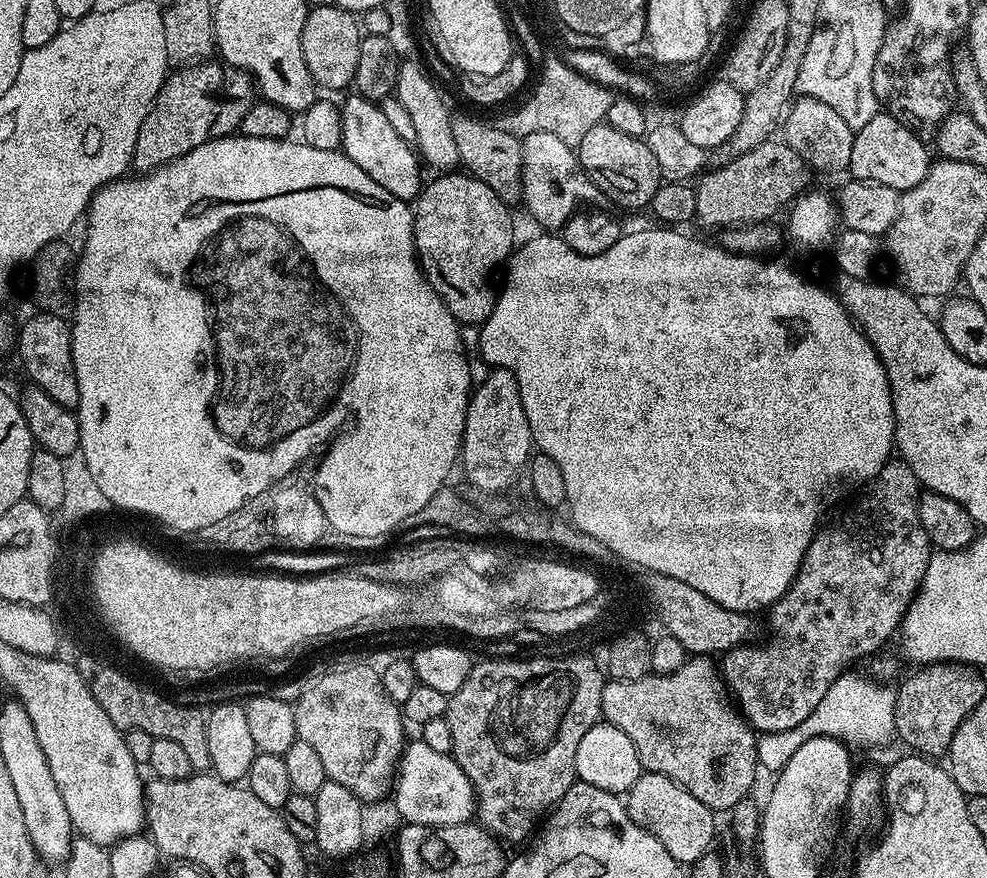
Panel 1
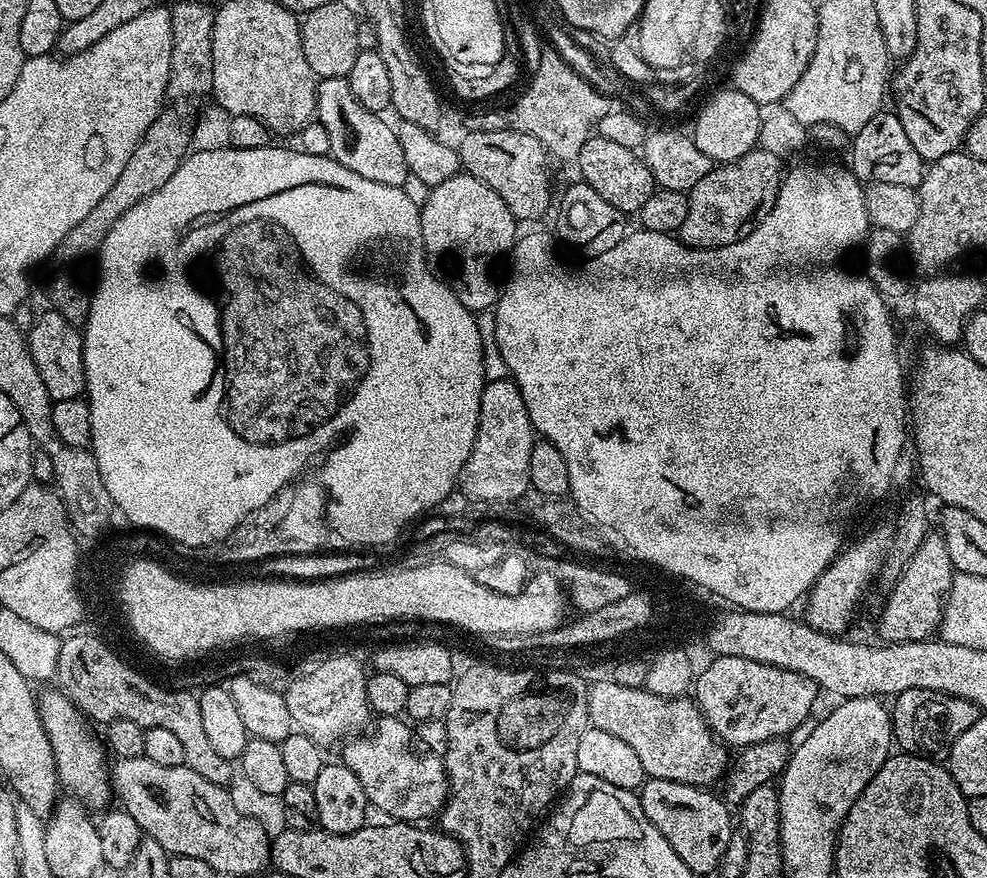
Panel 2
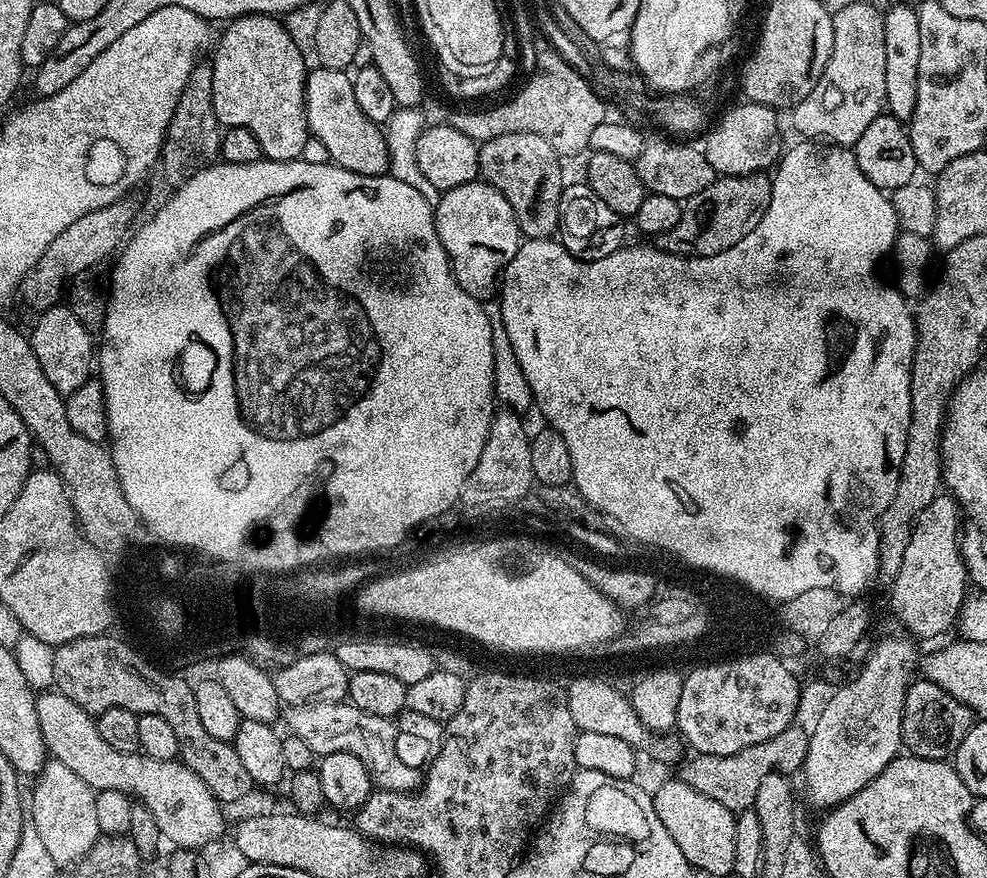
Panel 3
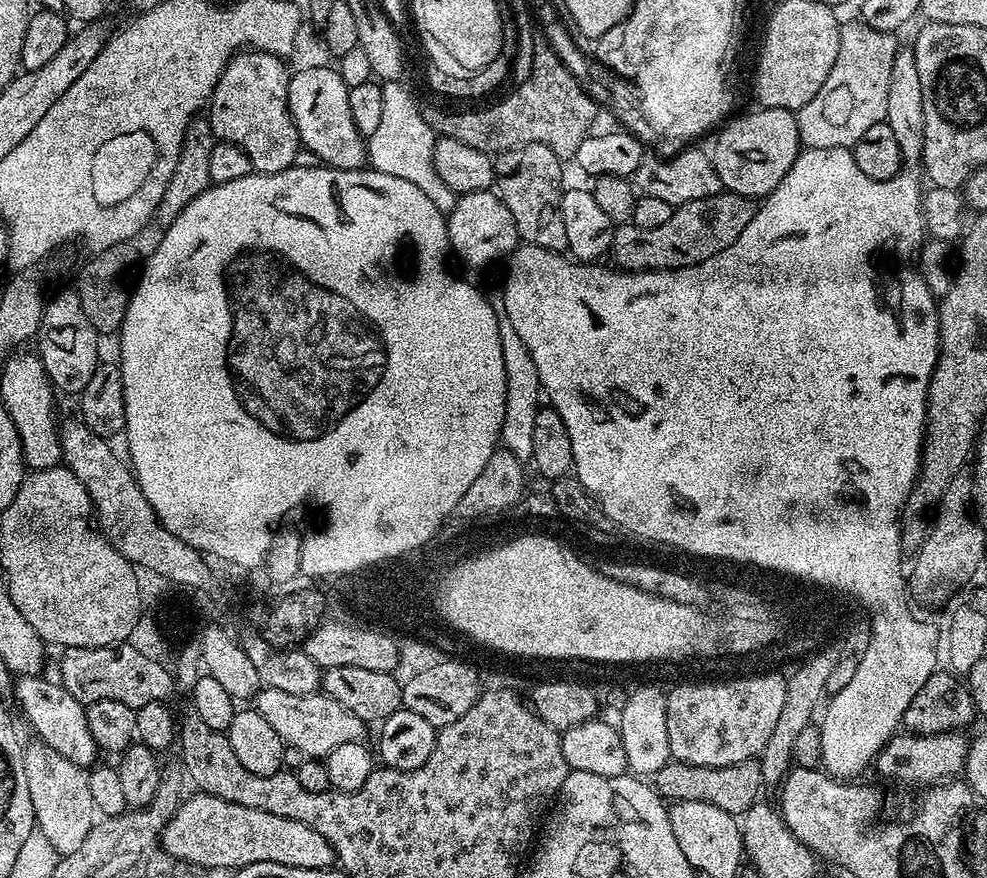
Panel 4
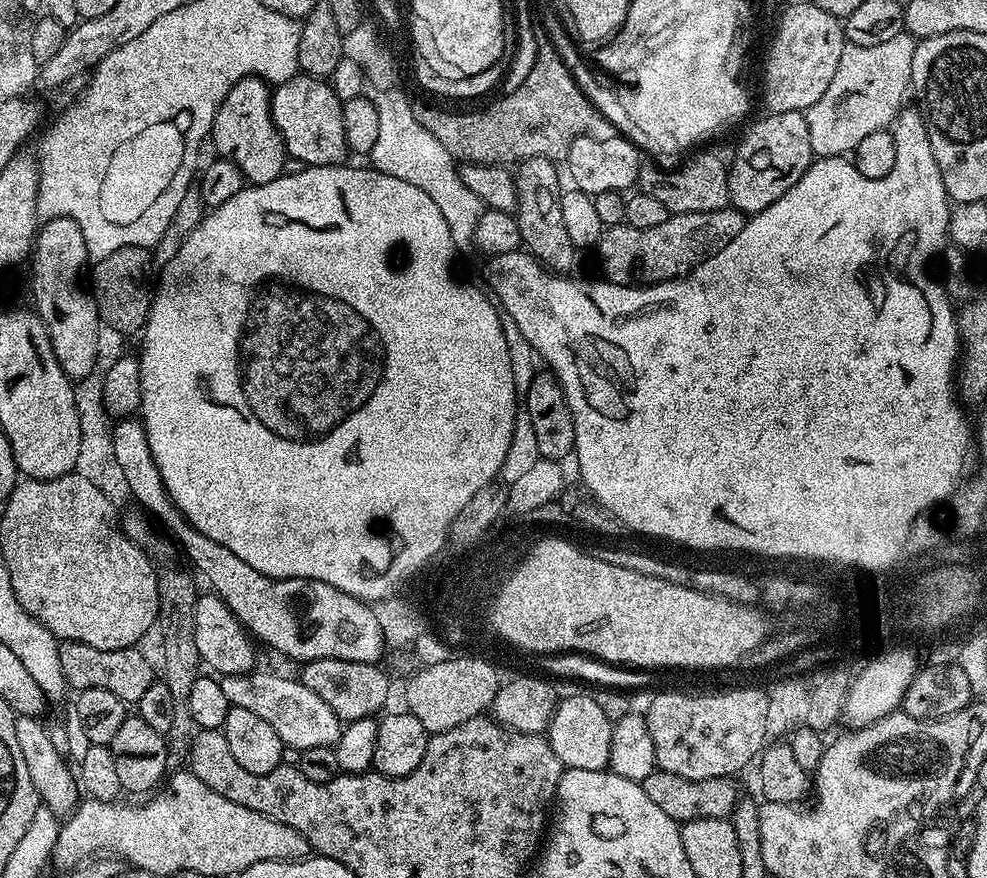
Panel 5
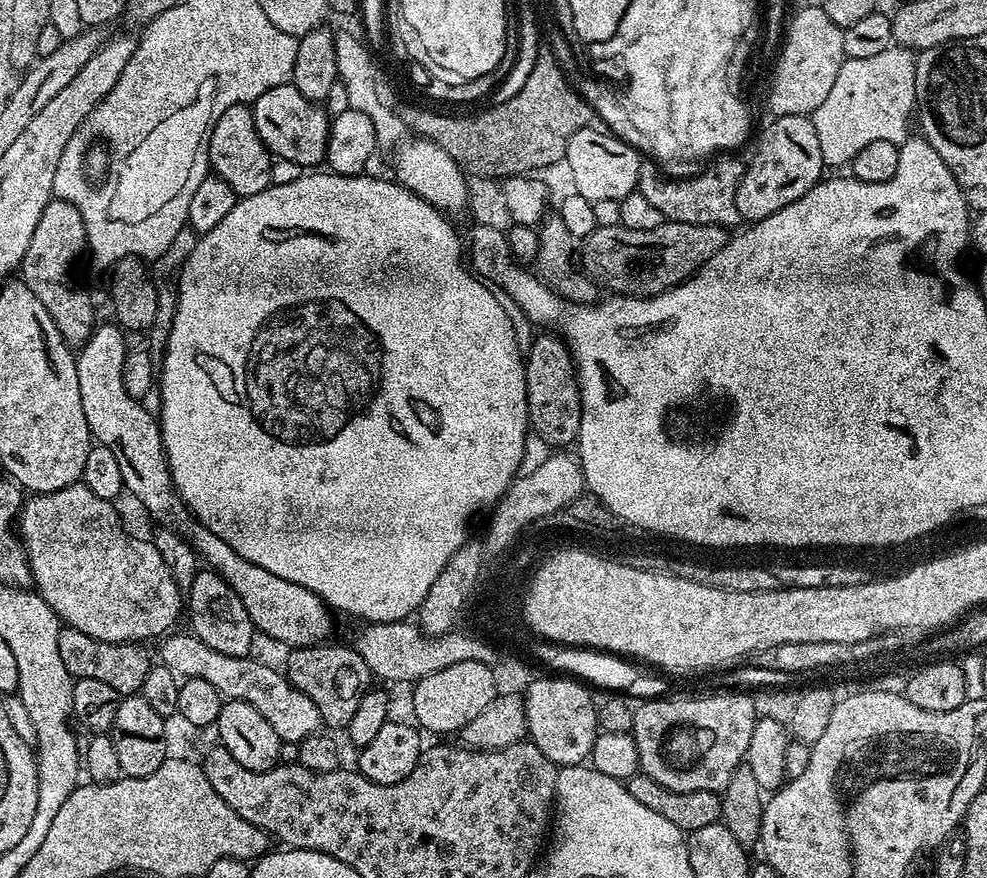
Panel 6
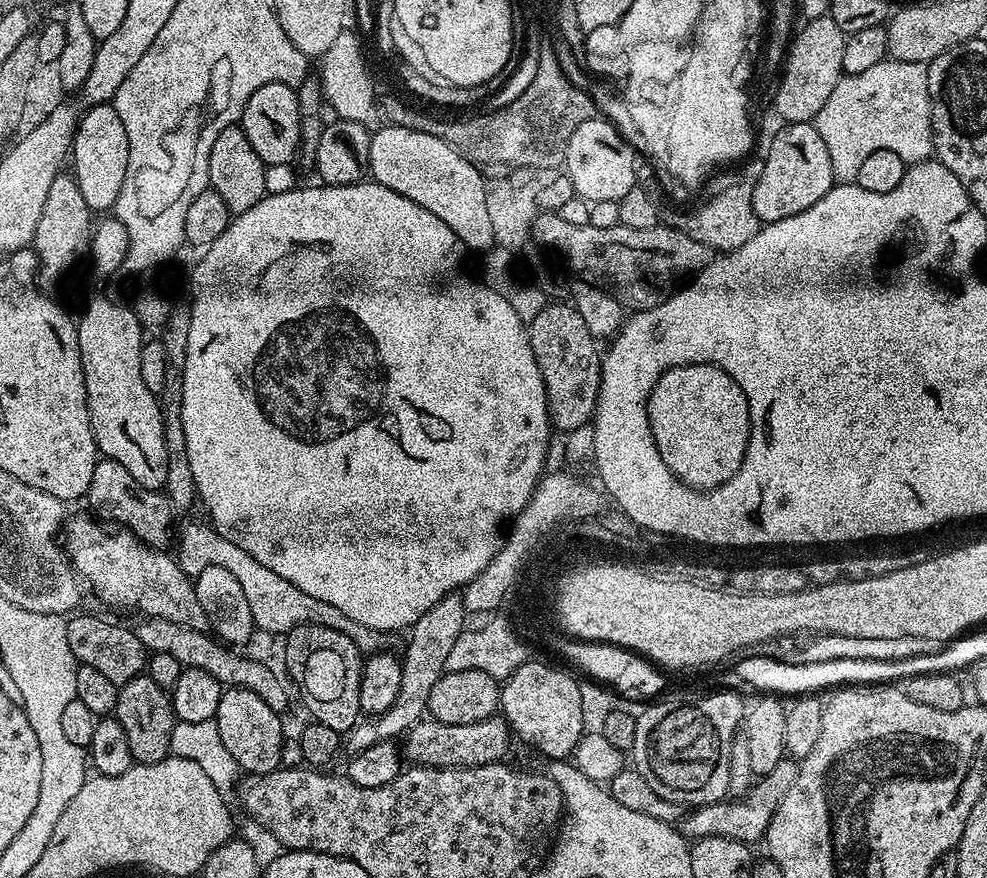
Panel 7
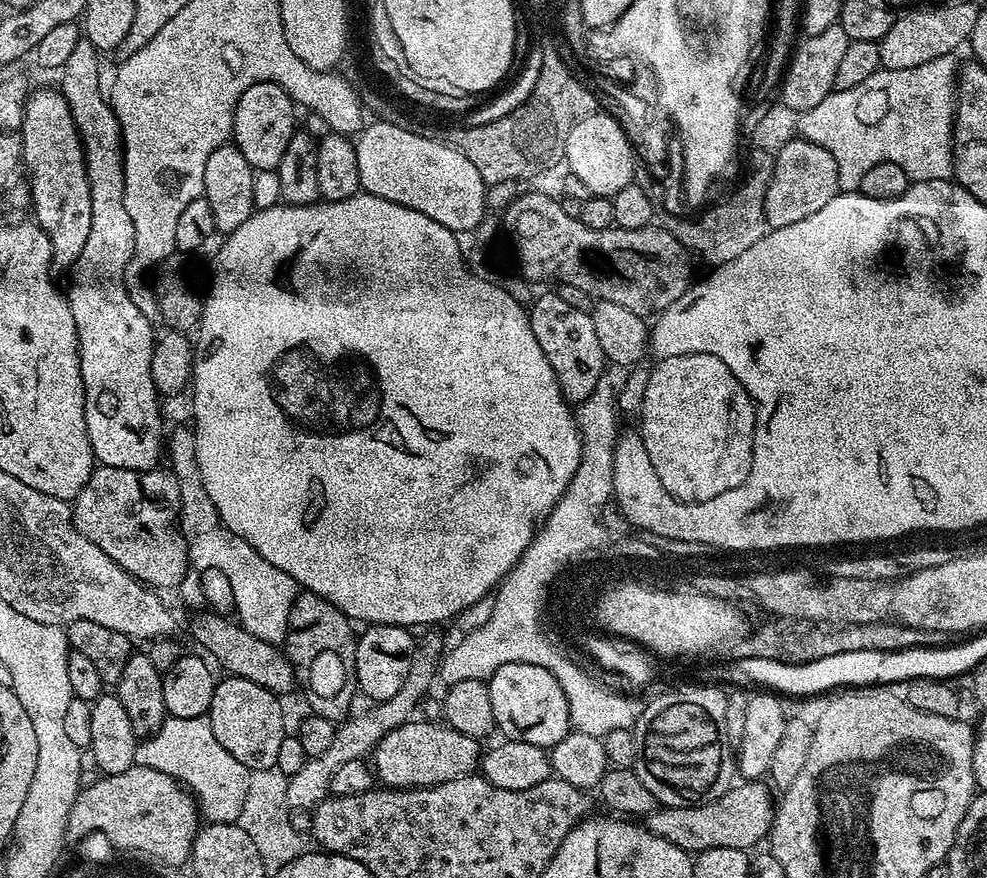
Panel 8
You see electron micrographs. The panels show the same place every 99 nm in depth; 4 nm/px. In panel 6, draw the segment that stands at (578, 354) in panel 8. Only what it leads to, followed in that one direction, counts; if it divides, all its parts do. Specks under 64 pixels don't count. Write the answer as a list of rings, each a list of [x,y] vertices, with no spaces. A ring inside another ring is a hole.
[[[537,335],[532,342],[532,351],[527,353],[524,362],[528,391],[528,423],[531,431],[537,436],[546,438],[546,442],[551,444],[553,449],[564,450],[579,441],[582,398],[572,352],[559,335],[552,335]]]

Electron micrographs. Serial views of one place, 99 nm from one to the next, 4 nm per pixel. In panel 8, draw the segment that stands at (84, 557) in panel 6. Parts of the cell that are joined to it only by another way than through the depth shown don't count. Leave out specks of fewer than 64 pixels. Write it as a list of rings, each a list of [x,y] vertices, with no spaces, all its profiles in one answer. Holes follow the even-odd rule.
[[[204,610],[197,616],[200,617],[192,624],[193,638],[205,648],[203,651],[217,665],[220,663],[225,668],[223,671],[227,675],[250,678],[250,682],[258,682],[258,686],[277,694],[285,694],[284,692],[297,687],[296,675],[292,664],[288,661],[287,651],[283,647],[270,642],[262,642],[262,638],[254,638],[250,630],[246,630],[239,622],[227,615]]]

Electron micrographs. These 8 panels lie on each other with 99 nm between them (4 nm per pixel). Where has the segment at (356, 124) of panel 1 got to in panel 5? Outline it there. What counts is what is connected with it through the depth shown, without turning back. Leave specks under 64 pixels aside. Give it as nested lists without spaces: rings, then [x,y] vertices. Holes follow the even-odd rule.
[[[297,74],[286,82],[272,88],[272,121],[278,126],[280,136],[284,139],[285,153],[300,158],[306,165],[321,168],[331,164],[344,164],[348,155],[346,134],[342,130],[342,102],[334,94],[331,83],[319,76]]]

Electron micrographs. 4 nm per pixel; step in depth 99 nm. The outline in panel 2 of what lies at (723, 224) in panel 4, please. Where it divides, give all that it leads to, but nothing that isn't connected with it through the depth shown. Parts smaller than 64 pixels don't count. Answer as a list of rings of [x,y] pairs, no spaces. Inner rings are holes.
[[[757,146],[734,162],[713,166],[688,193],[686,222],[682,222],[679,239],[691,248],[721,248],[746,238],[774,210],[785,173],[780,164],[781,157]]]

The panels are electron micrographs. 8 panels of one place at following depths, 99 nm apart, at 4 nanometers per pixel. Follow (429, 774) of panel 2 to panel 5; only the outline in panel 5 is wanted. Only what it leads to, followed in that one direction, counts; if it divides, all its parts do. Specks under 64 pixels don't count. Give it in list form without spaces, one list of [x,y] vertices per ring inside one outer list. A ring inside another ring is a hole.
[[[253,670],[241,676],[220,676],[222,690],[233,708],[250,710],[263,718],[286,748],[296,748],[300,753],[310,750],[310,746],[335,746],[340,737],[342,721],[340,717],[309,690],[298,678],[279,676],[276,672]]]

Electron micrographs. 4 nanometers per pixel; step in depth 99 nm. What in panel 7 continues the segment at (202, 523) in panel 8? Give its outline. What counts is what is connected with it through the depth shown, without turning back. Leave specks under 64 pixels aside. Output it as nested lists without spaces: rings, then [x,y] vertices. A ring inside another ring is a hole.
[[[185,521],[182,525],[180,542],[176,550],[177,564],[183,572],[194,580],[208,566],[221,566],[234,574],[234,579],[242,585],[242,591],[246,594],[246,602],[250,606],[253,625],[264,632],[280,632],[286,634],[299,624],[317,624],[318,626],[330,626],[330,630],[338,630],[354,642],[354,646],[361,654],[379,652],[385,647],[385,633],[374,630],[370,626],[362,626],[362,622],[354,622],[342,610],[330,606],[326,602],[318,602],[318,598],[310,598],[310,594],[302,594],[298,586],[286,582],[286,578],[278,578],[274,570],[266,570],[262,562],[250,558],[246,550],[234,546],[234,542],[222,538],[211,525],[200,522]]]

